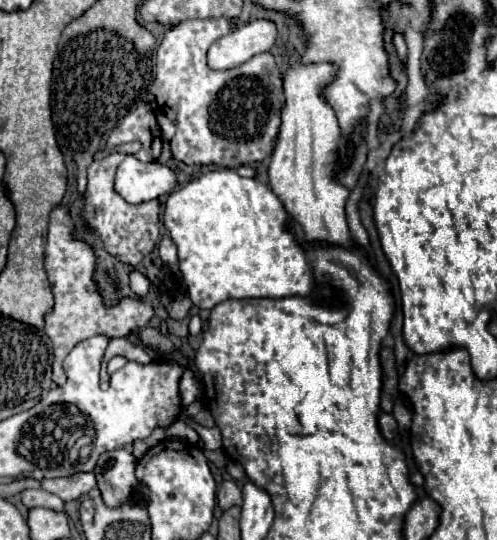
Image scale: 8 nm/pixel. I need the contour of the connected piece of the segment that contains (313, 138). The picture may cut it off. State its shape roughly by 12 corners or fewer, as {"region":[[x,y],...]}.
{"region":[[295,62],[271,190],[305,240],[351,246],[333,180],[341,130],[321,90],[335,64]]}

